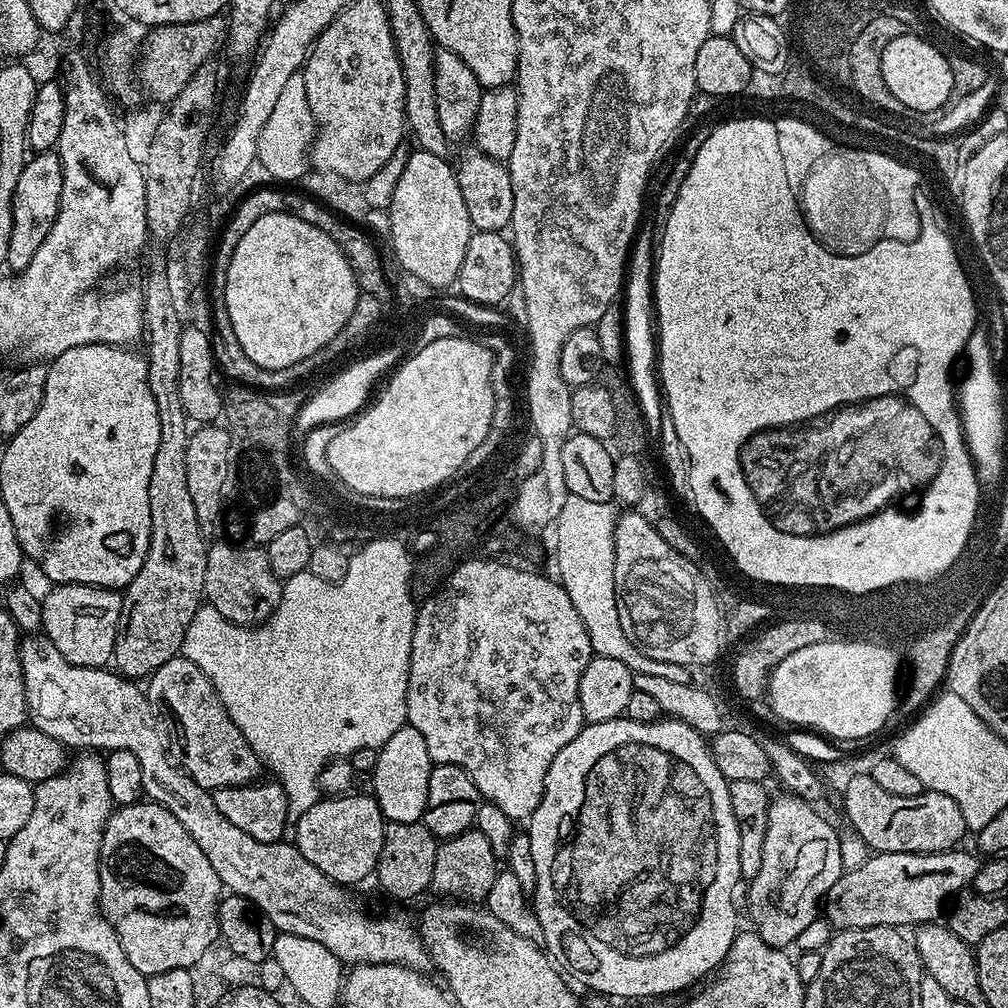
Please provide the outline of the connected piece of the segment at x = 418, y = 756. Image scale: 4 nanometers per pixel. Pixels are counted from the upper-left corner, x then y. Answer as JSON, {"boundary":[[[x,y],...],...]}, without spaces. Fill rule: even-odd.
{"boundary":[[[410,726],[394,730],[376,753],[376,765],[371,772],[378,806],[385,821],[394,824],[414,824],[423,821],[426,810],[426,790],[434,765],[422,734]]]}

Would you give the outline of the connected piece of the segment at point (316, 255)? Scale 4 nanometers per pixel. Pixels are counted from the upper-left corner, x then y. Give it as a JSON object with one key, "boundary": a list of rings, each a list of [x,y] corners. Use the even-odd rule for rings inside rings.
{"boundary":[[[275,212],[266,214],[266,218],[258,218],[258,222],[254,222],[254,226],[250,226],[250,230],[246,230],[246,234],[242,234],[238,246],[234,246],[234,254],[230,258],[230,266],[226,270],[224,293],[226,294],[226,310],[230,310],[230,326],[234,326],[234,338],[238,338],[238,346],[242,346],[248,364],[252,366],[257,364],[258,367],[265,368],[268,372],[280,372],[283,368],[291,370],[294,362],[311,360],[315,352],[325,348],[336,337],[338,330],[342,330],[342,326],[346,326],[346,322],[350,322],[361,291],[356,284],[354,270],[350,266],[346,254],[338,246],[338,242],[334,242],[334,238],[330,238],[330,234],[318,230],[318,226],[310,226],[310,222],[297,216],[291,216],[285,212]]]}

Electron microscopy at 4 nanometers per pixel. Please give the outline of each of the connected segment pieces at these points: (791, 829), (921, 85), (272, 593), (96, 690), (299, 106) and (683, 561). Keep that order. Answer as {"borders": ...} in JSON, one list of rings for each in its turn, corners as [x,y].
{"borders":[[[[791,794],[773,795],[768,801],[768,821],[766,822],[766,843],[762,846],[762,867],[758,878],[748,885],[748,904],[752,907],[754,930],[766,942],[775,948],[787,949],[795,945],[798,934],[810,926],[821,915],[822,905],[828,892],[846,871],[844,856],[840,853],[840,836],[836,828],[817,810],[802,798]]],[[[905,35],[894,38],[881,51],[884,61],[884,77],[892,84],[894,98],[904,100],[910,108],[939,108],[951,101],[953,79],[950,72],[950,62],[944,52],[940,53],[931,39]]],[[[234,542],[214,544],[207,549],[203,599],[230,622],[245,626],[263,624],[272,617],[282,591],[280,577],[274,574],[274,570],[270,570],[267,551],[263,547],[239,547]]],[[[32,634],[20,642],[20,665],[22,678],[26,690],[26,706],[28,720],[31,727],[42,730],[42,734],[50,734],[65,749],[100,750],[108,752],[128,750],[138,760],[141,767],[141,786],[143,795],[151,803],[160,804],[189,832],[190,838],[198,842],[202,854],[206,854],[210,866],[214,866],[214,874],[218,874],[221,885],[231,895],[241,896],[266,914],[270,922],[276,927],[277,933],[294,934],[302,938],[310,938],[314,942],[322,942],[330,954],[334,954],[345,965],[357,964],[401,964],[404,968],[424,970],[429,967],[430,957],[428,948],[420,936],[417,925],[400,916],[371,916],[363,912],[354,901],[348,897],[347,887],[335,884],[314,862],[306,862],[306,858],[296,849],[295,844],[288,844],[284,840],[274,842],[258,842],[258,838],[250,838],[246,830],[238,830],[218,806],[214,806],[212,792],[198,786],[194,778],[190,778],[180,767],[179,763],[170,755],[165,737],[162,735],[161,725],[158,723],[157,713],[148,701],[145,689],[131,679],[125,679],[120,672],[103,668],[87,668],[74,666],[54,650],[54,642],[50,642],[43,634]]],[[[298,74],[294,78],[290,78],[290,82],[286,82],[286,86],[282,90],[282,95],[278,97],[277,104],[274,105],[274,110],[270,114],[270,118],[267,119],[266,124],[262,126],[262,132],[258,134],[258,148],[256,150],[256,158],[259,164],[259,167],[264,167],[266,171],[269,172],[270,175],[273,176],[273,181],[276,182],[284,182],[280,180],[290,180],[290,182],[297,182],[299,179],[300,171],[309,170],[310,168],[310,152],[312,146],[312,139],[316,137],[316,119],[310,114],[310,106],[306,102],[306,86],[304,85],[304,77],[303,75]]],[[[638,510],[622,512],[615,526],[614,586],[623,632],[644,654],[658,658],[658,662],[697,666],[719,661],[722,656],[717,651],[719,625],[716,602],[712,601],[711,591],[708,590],[709,578],[696,575],[698,566],[665,542],[651,519],[634,511]]]]}

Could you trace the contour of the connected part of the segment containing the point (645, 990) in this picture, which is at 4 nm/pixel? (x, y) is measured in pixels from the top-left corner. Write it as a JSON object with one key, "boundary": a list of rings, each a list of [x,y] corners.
{"boundary":[[[621,718],[597,724],[585,723],[578,738],[562,746],[562,750],[558,750],[558,758],[550,762],[542,802],[538,802],[538,810],[534,810],[527,821],[526,833],[534,858],[530,868],[535,879],[534,907],[538,922],[542,922],[543,947],[561,969],[567,972],[568,968],[567,975],[573,981],[576,979],[578,983],[604,996],[668,996],[671,992],[699,985],[705,977],[715,973],[728,957],[738,931],[735,904],[736,884],[741,883],[738,870],[738,822],[734,818],[734,806],[730,806],[728,779],[722,770],[718,770],[709,741],[686,722],[673,718],[650,722]]]}

